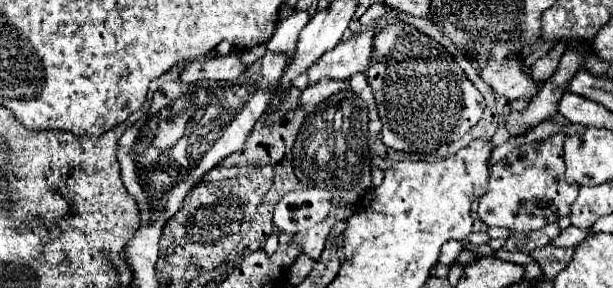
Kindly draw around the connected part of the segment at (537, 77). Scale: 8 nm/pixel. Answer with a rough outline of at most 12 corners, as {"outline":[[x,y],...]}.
{"outline":[[558,43],[532,67],[532,79],[544,83],[558,69],[566,45]]}

